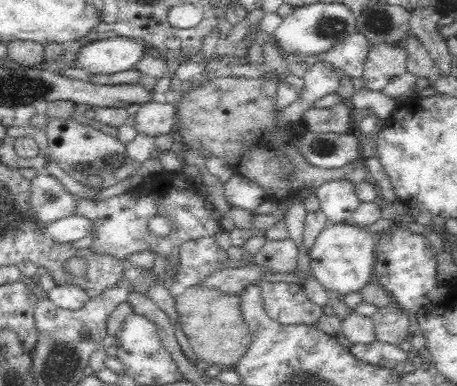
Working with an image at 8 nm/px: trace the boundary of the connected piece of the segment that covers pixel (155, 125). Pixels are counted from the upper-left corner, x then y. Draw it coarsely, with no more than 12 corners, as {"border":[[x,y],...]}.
{"border":[[172,101],[142,103],[135,130],[145,135],[174,134]]}

